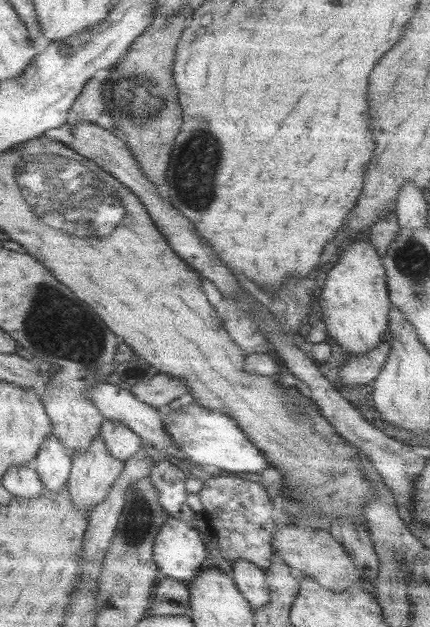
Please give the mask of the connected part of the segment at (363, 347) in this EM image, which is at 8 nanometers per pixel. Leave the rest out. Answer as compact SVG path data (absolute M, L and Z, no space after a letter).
M396 214L378 220L366 234L364 242L352 242L350 246L346 246L346 250L342 250L342 258L338 258L338 262L328 270L322 284L318 306L326 324L328 342L340 346L340 350L348 356L362 356L370 350L376 350L386 340L390 322L388 316L392 316L394 310L388 298L386 270L384 266L380 266L380 262L386 254L386 248L398 236L398 230L400 226Z

